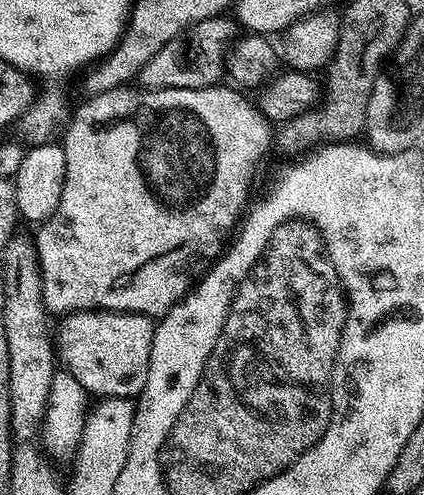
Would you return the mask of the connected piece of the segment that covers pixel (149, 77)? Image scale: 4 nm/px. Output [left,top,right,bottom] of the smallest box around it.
[138,17,241,89]

